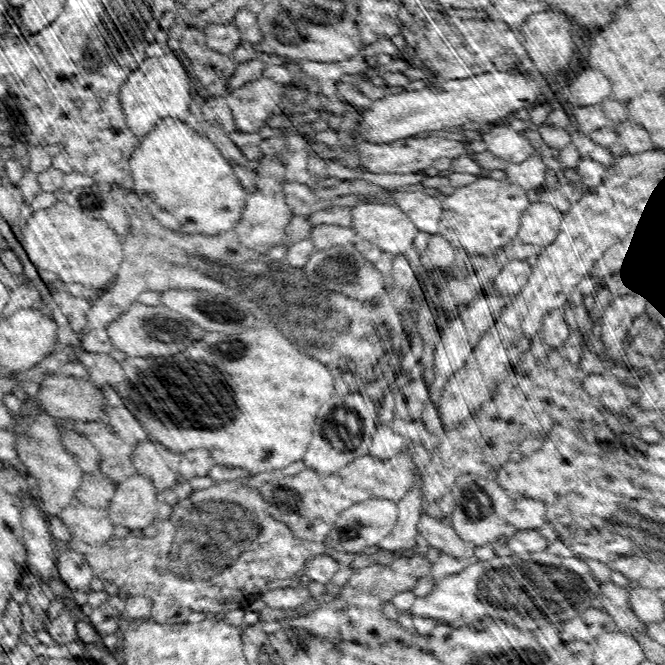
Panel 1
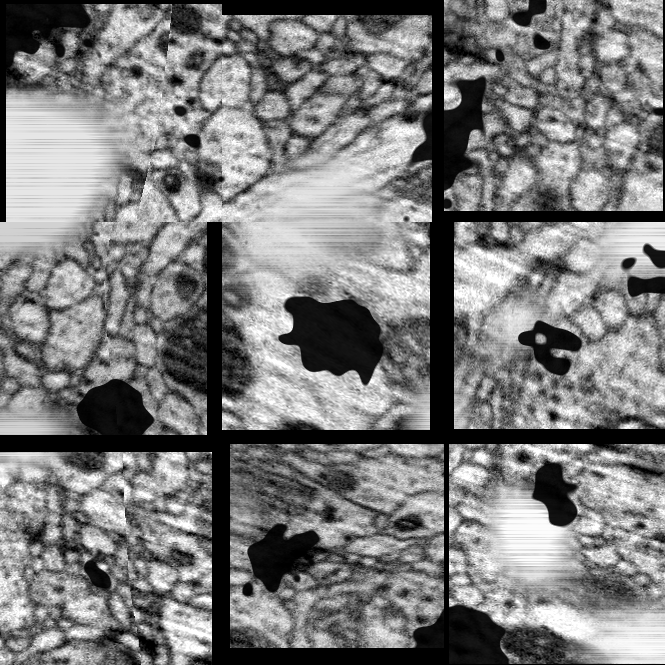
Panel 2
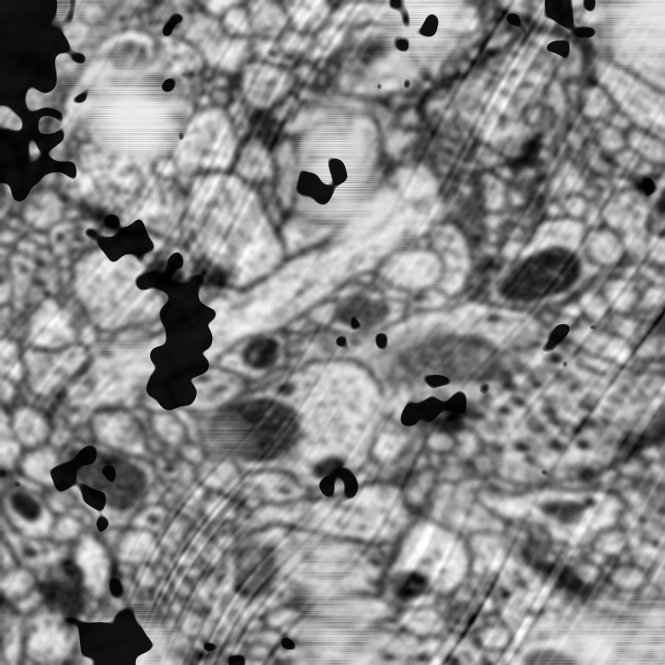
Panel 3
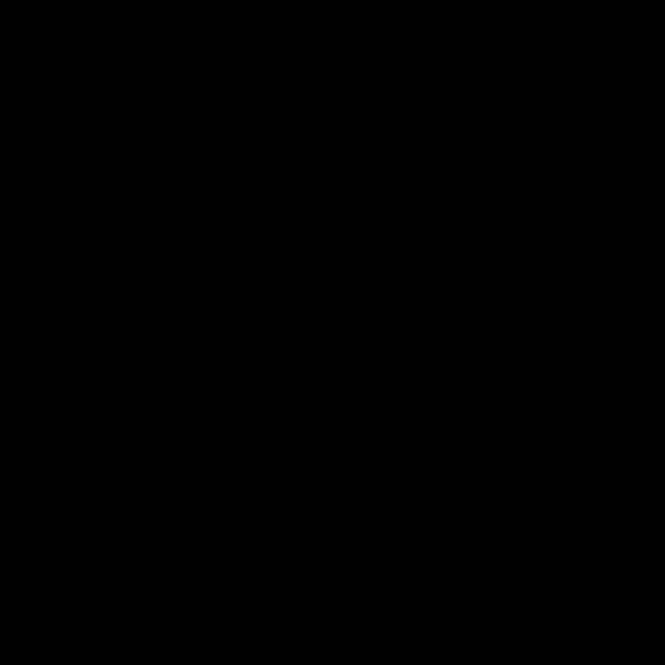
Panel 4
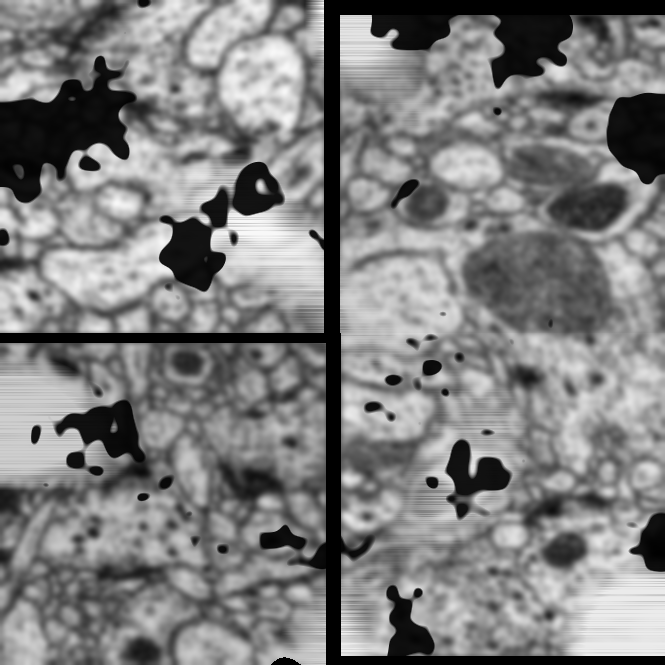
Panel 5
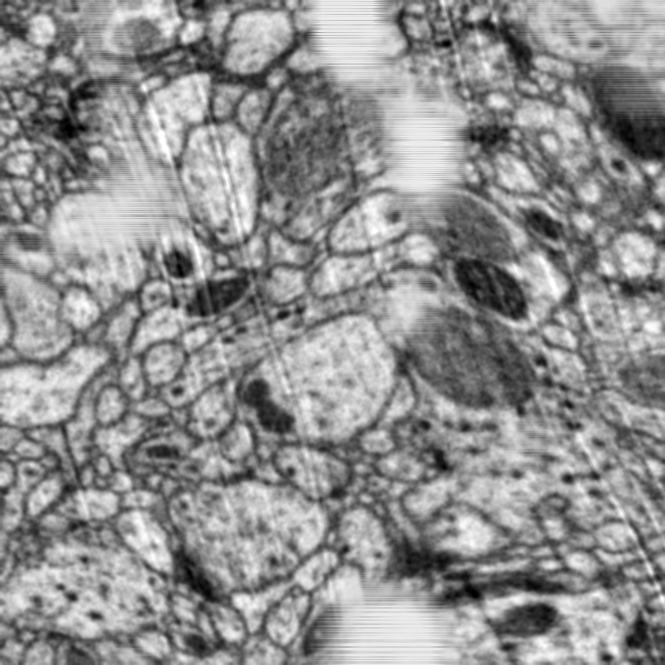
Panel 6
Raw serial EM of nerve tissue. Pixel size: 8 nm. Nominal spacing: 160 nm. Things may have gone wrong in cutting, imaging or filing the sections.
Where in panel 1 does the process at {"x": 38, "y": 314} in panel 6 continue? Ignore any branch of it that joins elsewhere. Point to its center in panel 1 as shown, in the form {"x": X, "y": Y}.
{"x": 22, "y": 342}

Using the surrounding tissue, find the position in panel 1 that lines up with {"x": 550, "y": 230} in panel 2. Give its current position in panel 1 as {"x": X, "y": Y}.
{"x": 488, "y": 245}

